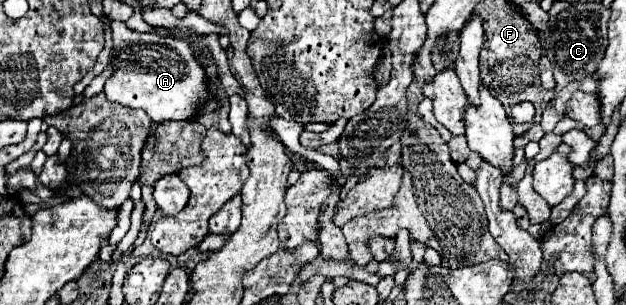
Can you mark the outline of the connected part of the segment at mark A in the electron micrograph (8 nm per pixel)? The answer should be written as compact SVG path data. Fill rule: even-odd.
M111 21L111 31L115 43L111 53L115 73L105 83L105 95L109 101L143 109L155 123L167 119L193 119L197 105L201 105L201 109L213 109L213 97L209 97L209 85L205 85L205 69L201 69L201 63L185 41L177 37L159 37L155 33L137 33L127 29L123 21Z

